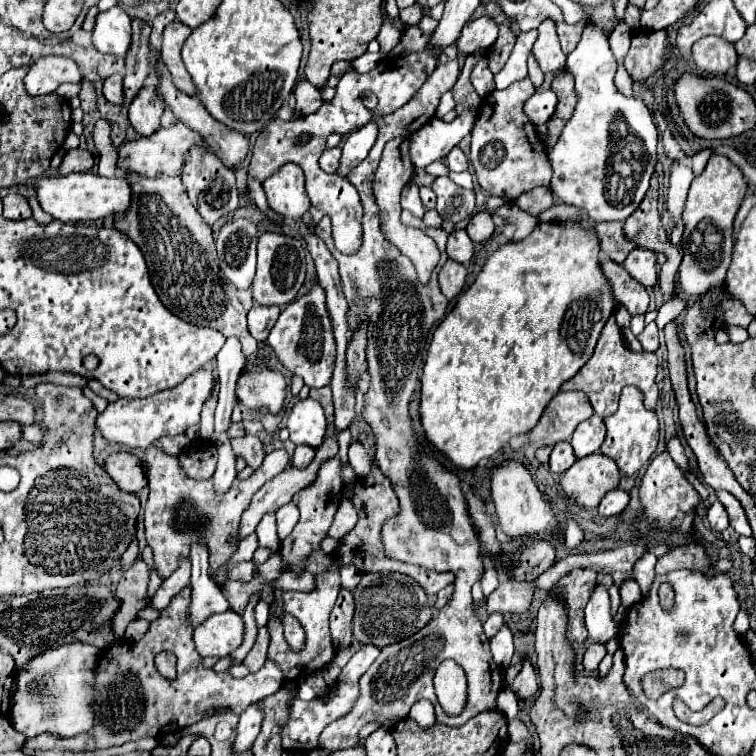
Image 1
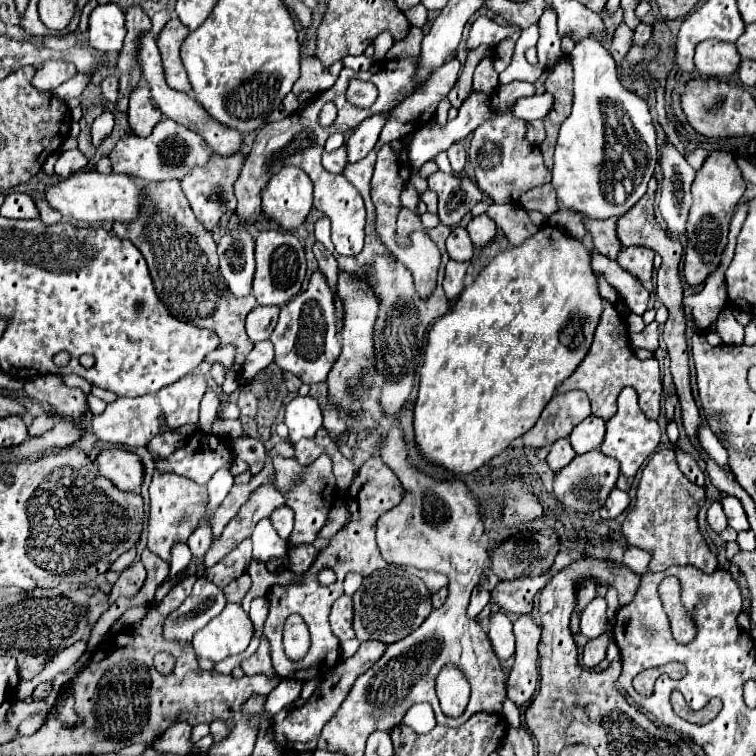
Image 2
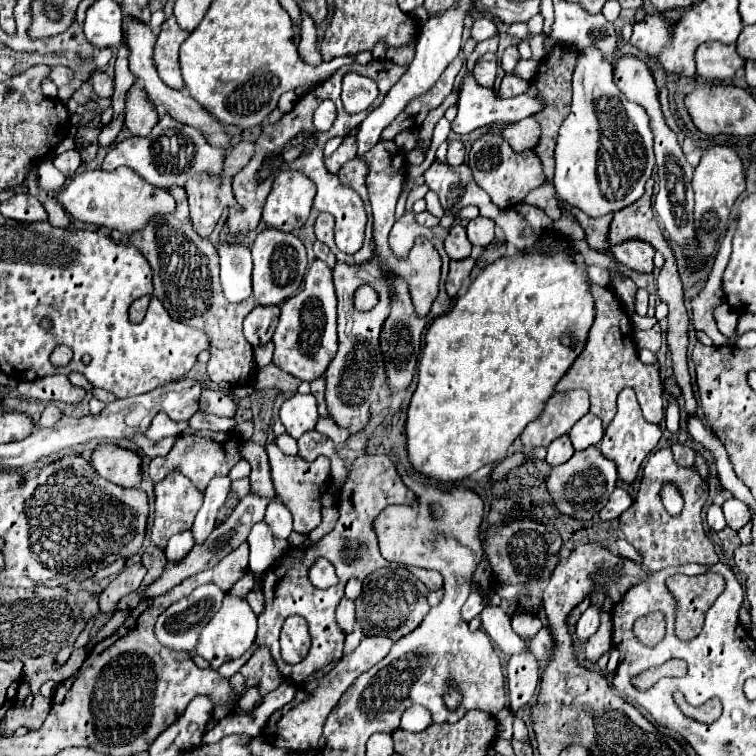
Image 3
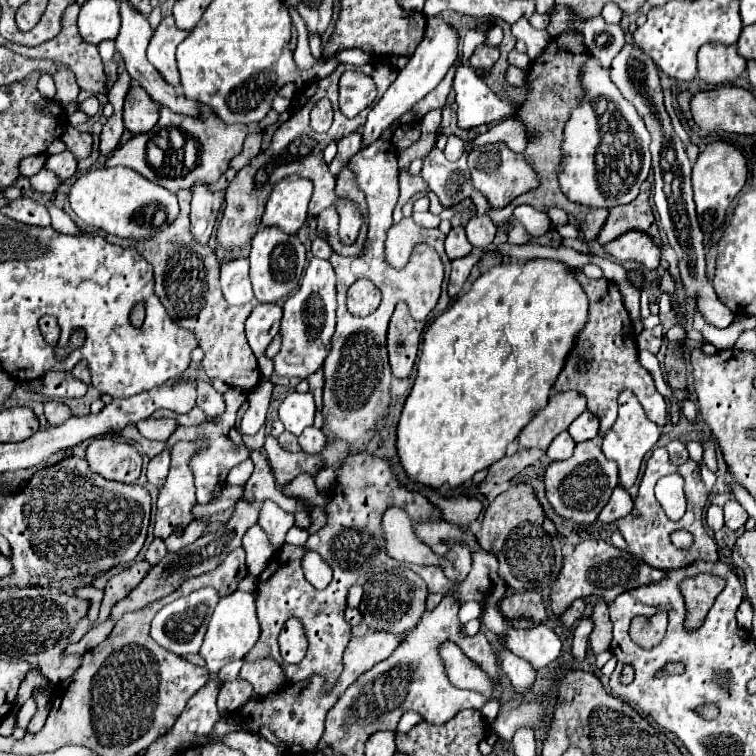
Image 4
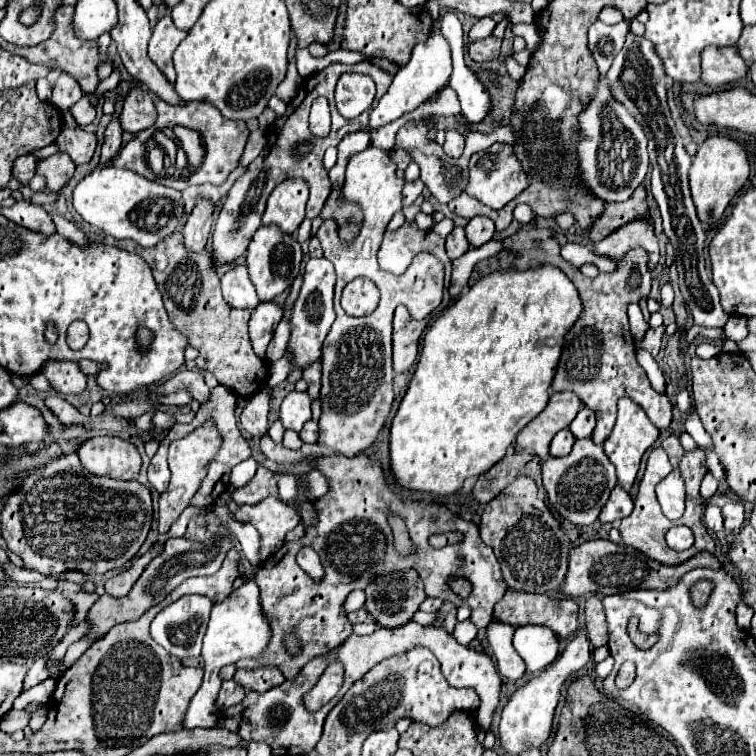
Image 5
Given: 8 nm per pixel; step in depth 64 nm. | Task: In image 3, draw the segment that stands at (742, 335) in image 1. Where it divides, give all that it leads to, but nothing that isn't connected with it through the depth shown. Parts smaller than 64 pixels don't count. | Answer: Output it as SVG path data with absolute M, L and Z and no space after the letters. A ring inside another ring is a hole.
M722 302L720 306L716 306L712 314L714 314L714 320L718 324L718 330L722 334L726 334L726 336L732 338L734 336L734 328L738 324L738 314L726 302Z

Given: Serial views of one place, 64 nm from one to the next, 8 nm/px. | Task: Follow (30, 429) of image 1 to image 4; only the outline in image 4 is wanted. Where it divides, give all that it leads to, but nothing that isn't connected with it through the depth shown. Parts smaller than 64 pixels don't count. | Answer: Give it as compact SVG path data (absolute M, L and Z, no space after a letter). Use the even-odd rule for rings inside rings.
M50 400L44 404L44 414L46 414L48 422L54 424L54 426L64 424L72 416L72 412L70 412L68 406L64 406L62 402L54 402L54 400Z

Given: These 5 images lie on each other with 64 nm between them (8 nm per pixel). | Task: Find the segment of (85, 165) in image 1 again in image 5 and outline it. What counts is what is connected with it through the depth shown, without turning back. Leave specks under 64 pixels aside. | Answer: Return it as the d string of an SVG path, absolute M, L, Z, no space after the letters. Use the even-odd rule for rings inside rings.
M54 154L54 156L46 158L46 160L38 160L36 174L46 180L48 190L58 192L72 178L74 168L76 166L68 158L68 154Z

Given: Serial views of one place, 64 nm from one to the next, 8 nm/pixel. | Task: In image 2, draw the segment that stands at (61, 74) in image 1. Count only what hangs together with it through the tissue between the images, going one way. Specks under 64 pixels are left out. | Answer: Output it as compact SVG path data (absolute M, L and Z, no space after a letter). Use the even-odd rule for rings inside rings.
M50 60L44 66L38 68L36 72L36 88L40 88L42 92L46 90L54 90L60 84L64 84L66 80L70 80L76 74L76 66L62 62L62 60Z

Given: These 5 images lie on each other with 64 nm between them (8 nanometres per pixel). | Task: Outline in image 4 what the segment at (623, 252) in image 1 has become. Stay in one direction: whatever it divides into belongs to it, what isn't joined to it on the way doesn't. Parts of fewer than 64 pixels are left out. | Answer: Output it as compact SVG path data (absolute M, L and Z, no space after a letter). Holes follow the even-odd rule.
M564 32L562 36L556 36L548 42L546 50L530 64L528 76L526 76L526 86L528 94L518 110L518 120L524 122L526 134L528 134L528 146L522 152L524 158L528 158L530 166L540 178L538 188L530 190L528 194L518 196L514 202L516 204L530 204L540 212L548 212L550 208L562 208L572 214L580 226L580 232L584 232L586 240L594 240L596 232L600 230L600 224L604 224L608 210L604 208L590 208L576 204L568 200L558 184L558 172L562 164L562 140L564 140L564 126L572 114L572 110L578 106L578 102L584 96L584 86L582 86L582 66L588 60L588 50L584 46L584 36L580 32ZM556 108L566 108L562 112L566 114L556 114Z

